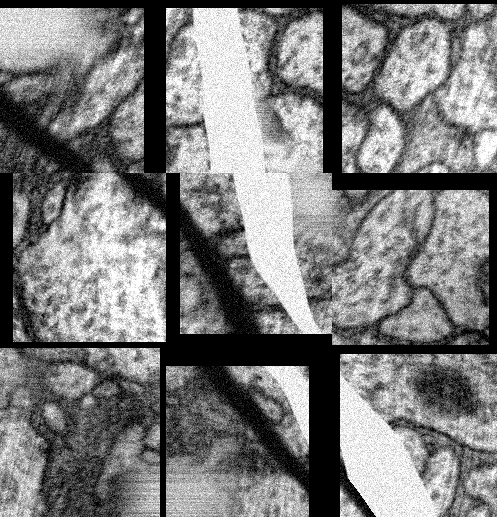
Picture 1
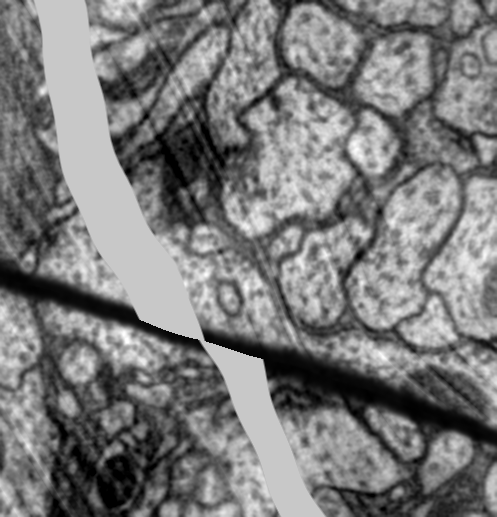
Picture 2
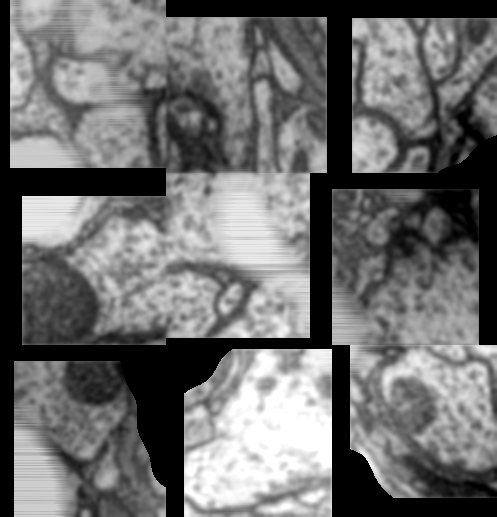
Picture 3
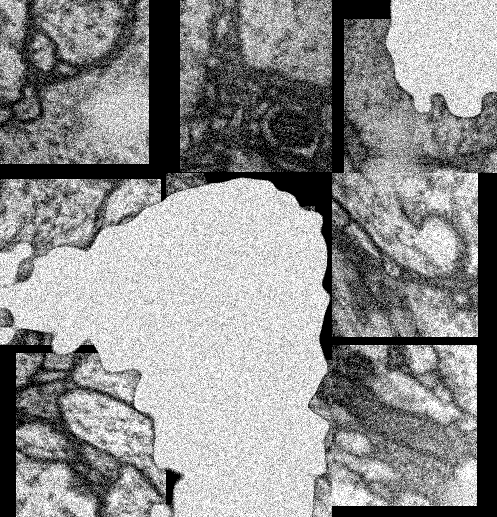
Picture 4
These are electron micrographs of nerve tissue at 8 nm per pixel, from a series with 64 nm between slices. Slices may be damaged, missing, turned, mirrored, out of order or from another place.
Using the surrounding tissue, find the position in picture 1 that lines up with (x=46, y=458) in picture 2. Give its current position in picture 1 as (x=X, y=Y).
(x=29, y=472)

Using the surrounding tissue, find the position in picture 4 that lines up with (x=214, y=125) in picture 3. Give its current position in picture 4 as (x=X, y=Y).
(x=454, y=306)

